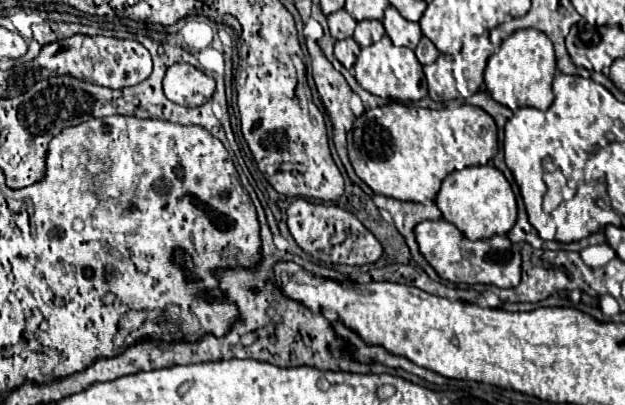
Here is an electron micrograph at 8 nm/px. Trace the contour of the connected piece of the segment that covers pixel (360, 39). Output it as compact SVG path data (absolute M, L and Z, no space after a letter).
M361 20L355 28L353 40L359 46L369 46L369 44L381 40L383 34L385 34L385 30L383 30L383 24L379 20Z

